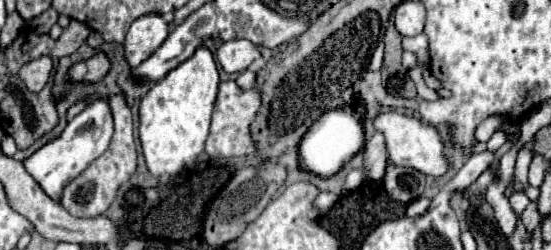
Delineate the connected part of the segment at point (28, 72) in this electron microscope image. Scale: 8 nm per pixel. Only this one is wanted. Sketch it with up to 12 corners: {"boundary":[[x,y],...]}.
{"boundary":[[49,56],[21,68],[29,90],[39,92],[53,68]]}

